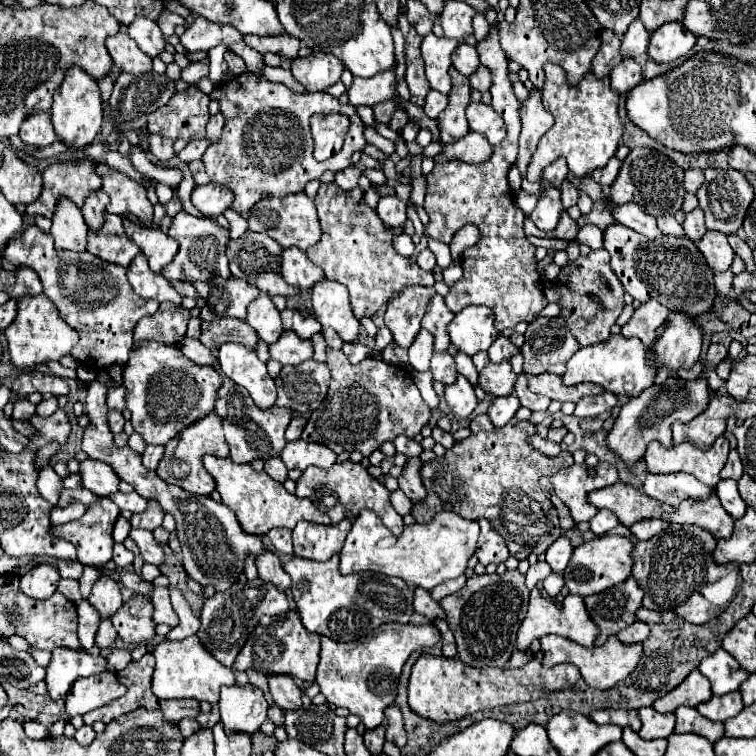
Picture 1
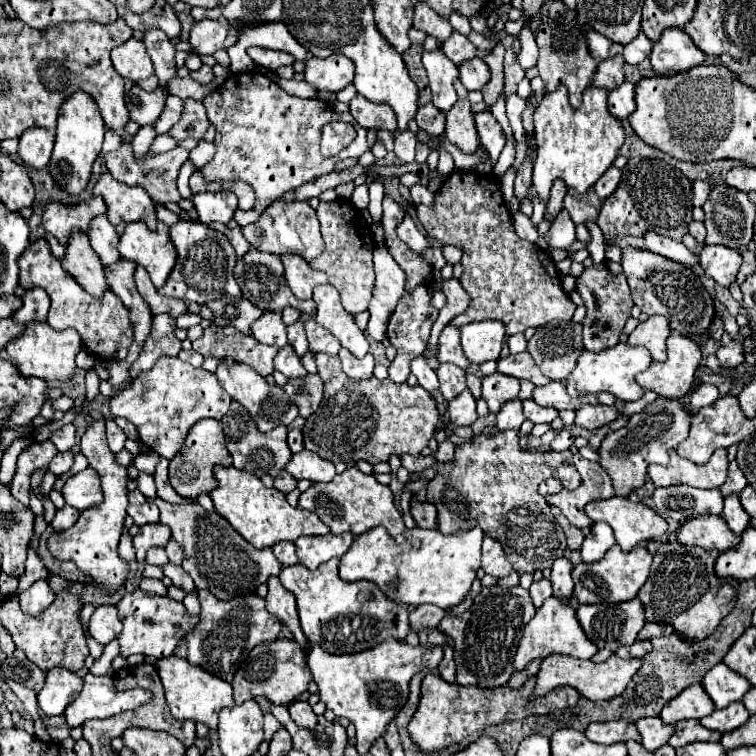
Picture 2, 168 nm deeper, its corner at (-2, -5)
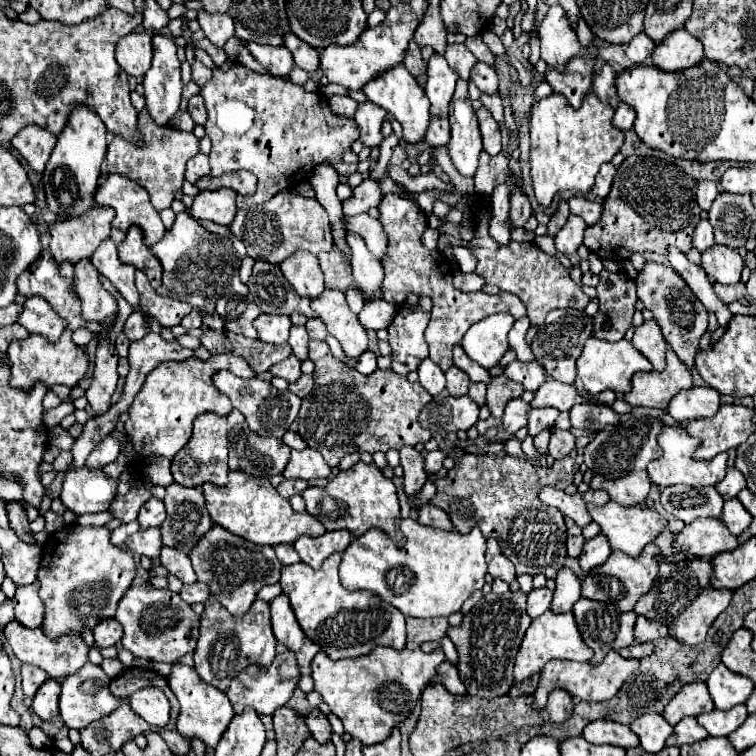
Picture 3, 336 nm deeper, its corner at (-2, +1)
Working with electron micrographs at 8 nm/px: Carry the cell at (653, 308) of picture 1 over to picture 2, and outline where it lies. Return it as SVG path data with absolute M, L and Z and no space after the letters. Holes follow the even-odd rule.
M650 316L640 322L636 330L628 336L630 346L644 346L650 350L652 358L658 362L666 360L666 338L670 336L670 324L664 316Z

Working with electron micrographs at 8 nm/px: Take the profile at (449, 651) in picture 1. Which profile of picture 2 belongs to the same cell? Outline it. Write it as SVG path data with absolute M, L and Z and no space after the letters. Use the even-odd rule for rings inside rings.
M442 646L442 648L444 648L444 658L442 658L442 664L438 666L440 676L446 682L454 682L456 680L456 666L454 666L454 658L452 658L452 648L450 646Z

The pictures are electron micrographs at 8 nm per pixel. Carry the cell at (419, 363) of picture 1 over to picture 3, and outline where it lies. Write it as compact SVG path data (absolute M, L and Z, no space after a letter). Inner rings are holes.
M424 360L418 368L418 374L420 374L420 384L424 386L424 390L432 396L440 394L444 388L446 388L446 378L444 378L444 372L440 370L438 364L434 364L432 360Z

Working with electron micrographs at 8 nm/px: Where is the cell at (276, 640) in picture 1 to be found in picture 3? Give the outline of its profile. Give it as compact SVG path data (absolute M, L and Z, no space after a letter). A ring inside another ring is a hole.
M282 652L282 654L276 654L272 666L268 670L262 670L258 666L250 666L246 668L246 672L242 672L238 678L232 680L230 688L226 690L226 696L230 698L232 702L232 708L236 714L242 714L244 708L254 708L256 714L274 714L276 708L284 706L296 684L298 684L298 678L300 678L300 672L298 672L298 666L296 666L296 660L294 660L294 652Z

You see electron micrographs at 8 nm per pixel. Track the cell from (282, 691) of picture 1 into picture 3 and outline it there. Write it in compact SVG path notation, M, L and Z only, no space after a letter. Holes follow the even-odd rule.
M314 710L306 716L306 724L312 732L312 736L320 742L320 744L328 744L332 740L332 726L328 724L328 718L320 712L320 710Z

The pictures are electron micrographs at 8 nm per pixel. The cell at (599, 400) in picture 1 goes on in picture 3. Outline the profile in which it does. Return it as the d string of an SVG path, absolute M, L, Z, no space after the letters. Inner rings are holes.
M578 404L570 410L572 426L582 430L600 432L606 426L616 426L618 420L620 416L610 406L602 406L602 404Z

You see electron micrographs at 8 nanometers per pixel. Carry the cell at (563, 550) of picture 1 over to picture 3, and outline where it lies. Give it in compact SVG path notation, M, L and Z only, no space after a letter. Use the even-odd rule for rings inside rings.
M562 568L556 576L556 590L554 590L554 600L550 604L550 610L570 612L578 598L580 598L580 580L570 568Z

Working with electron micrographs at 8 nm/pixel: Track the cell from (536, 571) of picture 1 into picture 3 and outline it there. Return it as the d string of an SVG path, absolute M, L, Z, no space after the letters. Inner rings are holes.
M540 588L540 590L532 590L528 594L528 604L526 604L526 612L532 620L536 620L538 616L542 616L552 602L552 592L548 588Z

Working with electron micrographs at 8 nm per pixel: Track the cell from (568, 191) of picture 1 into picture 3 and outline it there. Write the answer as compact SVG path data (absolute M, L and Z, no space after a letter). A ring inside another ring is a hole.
M574 196L574 198L568 200L568 204L570 204L570 212L580 216L588 226L596 224L600 220L600 216L602 216L602 206L598 202Z

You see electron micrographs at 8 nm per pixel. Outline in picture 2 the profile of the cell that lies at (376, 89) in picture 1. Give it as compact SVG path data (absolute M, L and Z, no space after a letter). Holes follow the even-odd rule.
M358 94L350 106L352 106L350 114L364 128L380 128L380 130L390 130L390 132L394 132L398 128L394 110L390 110L390 106L386 102L374 104Z

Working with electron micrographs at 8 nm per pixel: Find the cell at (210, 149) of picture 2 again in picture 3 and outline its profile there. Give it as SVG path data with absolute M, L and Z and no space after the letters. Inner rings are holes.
M198 154L190 160L190 164L186 166L186 180L196 184L200 178L210 176L210 166L208 166L208 156L206 154Z

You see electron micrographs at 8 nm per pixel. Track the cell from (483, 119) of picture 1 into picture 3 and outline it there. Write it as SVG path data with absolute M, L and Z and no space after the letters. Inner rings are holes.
M478 108L476 110L476 116L478 116L480 134L482 134L482 140L484 140L484 150L490 156L500 154L500 150L502 150L500 142L502 142L502 138L500 138L500 128L498 128L496 120L492 118L492 114L486 108Z

